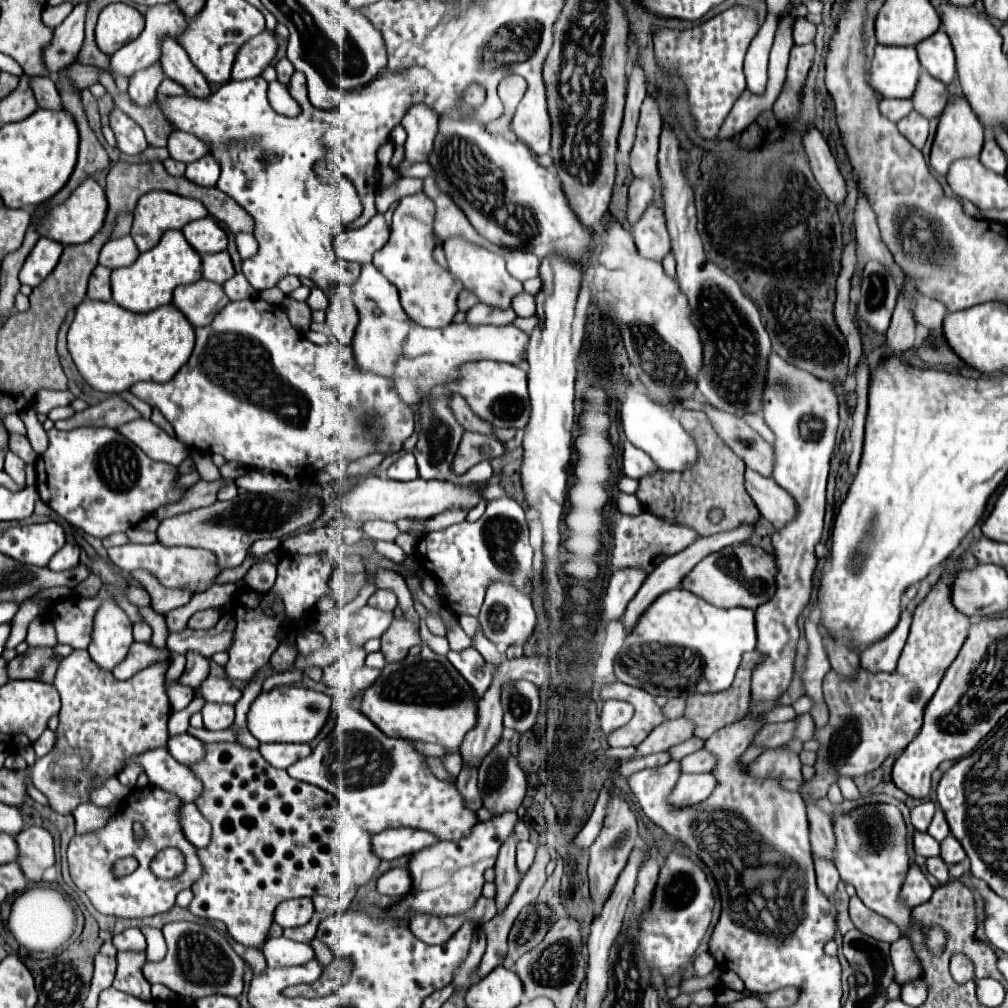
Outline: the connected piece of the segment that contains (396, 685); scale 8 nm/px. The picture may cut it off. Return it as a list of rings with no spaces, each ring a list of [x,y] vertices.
[[[423,645],[421,655],[407,655],[397,663],[387,663],[371,687],[357,695],[359,711],[369,717],[389,737],[437,743],[447,751],[459,751],[463,735],[475,727],[475,697],[467,681],[455,671],[447,657]]]

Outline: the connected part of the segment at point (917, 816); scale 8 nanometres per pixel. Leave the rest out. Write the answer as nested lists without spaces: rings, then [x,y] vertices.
[[[933,799],[917,805],[917,807],[911,811],[911,823],[913,823],[913,827],[915,827],[917,831],[927,831],[929,823],[931,823],[931,819],[933,819],[933,815],[935,815],[935,809],[937,809],[937,805],[935,805]]]

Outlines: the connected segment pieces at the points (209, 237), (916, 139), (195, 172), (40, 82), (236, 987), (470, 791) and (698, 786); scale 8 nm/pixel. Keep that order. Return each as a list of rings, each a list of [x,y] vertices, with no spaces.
[[[211,217],[191,221],[181,231],[183,231],[187,243],[199,255],[219,253],[219,251],[223,251],[227,247],[227,235],[225,235],[225,231]]]
[[[911,111],[907,117],[903,117],[899,123],[897,123],[897,129],[901,131],[903,137],[909,139],[909,143],[917,149],[921,149],[925,145],[925,139],[927,139],[927,133],[929,133],[929,121],[923,119],[919,113]]]
[[[205,155],[203,159],[187,165],[185,177],[191,183],[203,185],[203,187],[215,187],[217,179],[219,179],[219,165],[215,163],[215,159],[211,155]]]
[[[33,77],[31,87],[35,91],[35,97],[37,97],[37,103],[41,109],[51,109],[51,111],[63,109],[59,91],[55,89],[55,83],[49,77]]]
[[[169,923],[163,927],[167,941],[167,955],[159,963],[145,963],[143,975],[149,983],[161,983],[173,993],[199,999],[205,995],[229,995],[239,997],[243,991],[243,971],[245,961],[231,949],[225,935],[217,933],[213,927],[197,923]]]
[[[463,767],[457,777],[457,789],[465,797],[465,803],[469,809],[481,809],[481,795],[477,789],[477,769],[475,767]]]
[[[683,773],[675,791],[669,795],[669,803],[683,807],[705,801],[713,789],[717,787],[717,779],[713,773]]]

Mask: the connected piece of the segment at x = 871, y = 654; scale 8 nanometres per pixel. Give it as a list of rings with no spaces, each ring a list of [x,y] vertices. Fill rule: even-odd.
[[[903,607],[895,631],[891,631],[887,637],[879,639],[877,643],[871,643],[861,653],[861,665],[873,673],[895,671],[897,659],[899,659],[903,645],[907,641],[907,635],[909,635],[909,627],[911,627],[911,613],[907,611],[907,607]]]

